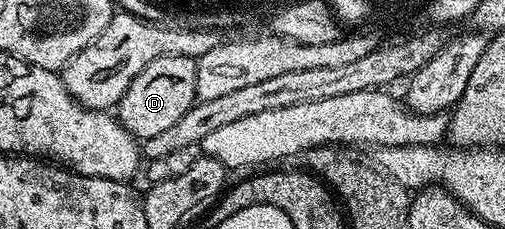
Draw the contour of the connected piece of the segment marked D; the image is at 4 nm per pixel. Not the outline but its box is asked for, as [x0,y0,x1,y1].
[118,56,197,142]

